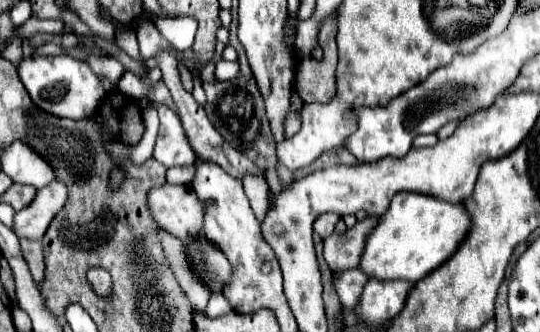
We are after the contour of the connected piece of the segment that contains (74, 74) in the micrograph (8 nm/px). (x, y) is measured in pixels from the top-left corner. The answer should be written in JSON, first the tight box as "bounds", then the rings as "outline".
{"bounds":[18,55,106,119],"outline":[[[54,55],[54,57],[24,57],[18,65],[20,81],[24,83],[30,99],[36,107],[46,113],[68,117],[68,119],[88,119],[94,109],[106,97],[98,77],[90,71],[90,67],[74,59],[70,55]]]}

